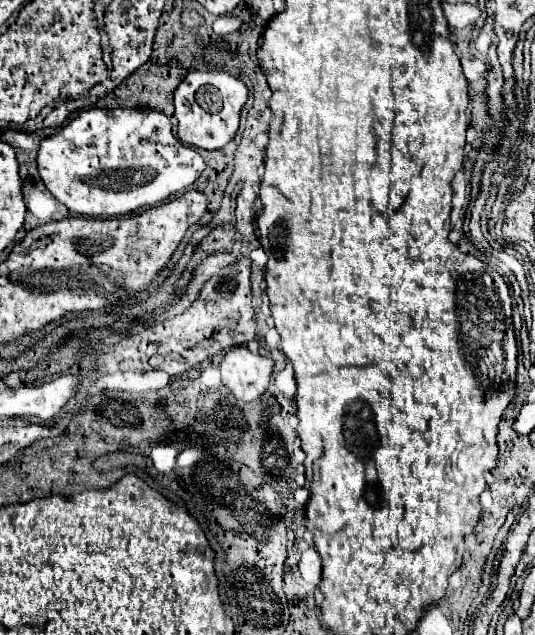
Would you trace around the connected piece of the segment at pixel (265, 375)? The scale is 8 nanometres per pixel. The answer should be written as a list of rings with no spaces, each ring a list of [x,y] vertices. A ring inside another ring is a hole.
[[[232,348],[220,362],[222,382],[242,402],[262,396],[270,384],[274,360],[254,354],[248,348]]]

